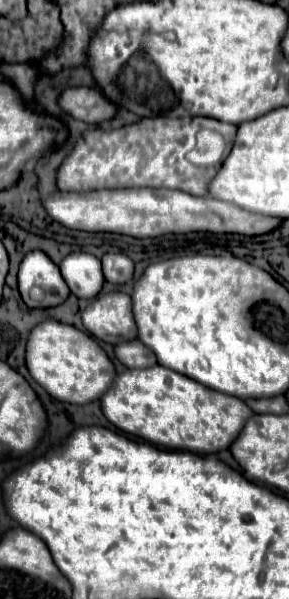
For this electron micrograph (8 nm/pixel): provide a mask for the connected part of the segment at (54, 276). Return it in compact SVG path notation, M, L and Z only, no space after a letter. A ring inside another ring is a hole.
M33 250L23 258L19 268L19 292L29 308L53 308L63 304L71 294L59 272L59 266L41 250ZM33 286L41 286L47 292L43 302L29 298L29 290Z

